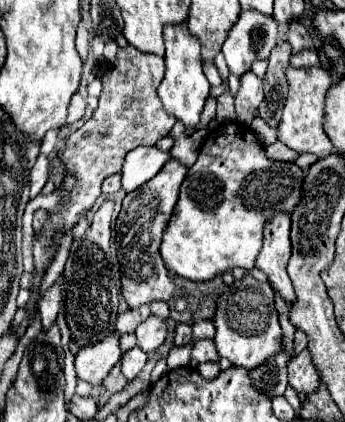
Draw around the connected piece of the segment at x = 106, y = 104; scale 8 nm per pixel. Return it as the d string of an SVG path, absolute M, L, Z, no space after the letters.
M133 46L119 48L113 68L103 76L103 92L99 98L99 108L93 112L93 116L81 128L77 128L67 138L61 158L65 162L65 168L69 172L77 174L77 186L75 186L69 202L65 202L63 212L55 214L51 210L49 226L45 226L43 232L35 238L35 246L33 246L35 280L33 280L33 288L31 288L33 298L37 296L35 290L49 266L47 248L53 240L53 234L61 226L65 226L69 230L77 222L77 218L95 204L95 200L101 194L103 180L107 176L123 170L123 160L129 150L133 150L137 146L155 146L155 142L159 138L163 138L171 132L175 118L167 116L167 112L163 112L163 104L159 104L159 96L157 96L157 86L161 84L163 74L165 74L163 58L153 56L153 54L143 54Z

